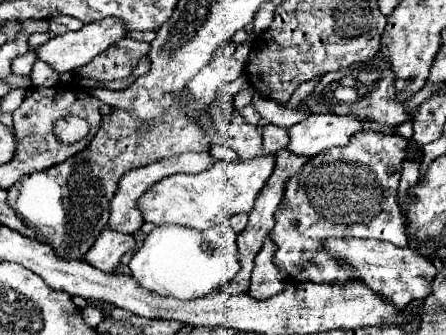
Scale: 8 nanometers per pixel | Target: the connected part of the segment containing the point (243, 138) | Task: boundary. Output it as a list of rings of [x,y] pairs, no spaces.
[[[235,106],[231,108],[225,144],[231,146],[239,154],[241,160],[265,154],[261,150],[261,134],[257,132],[257,128],[253,124],[245,122],[245,118],[239,114],[239,110]]]

